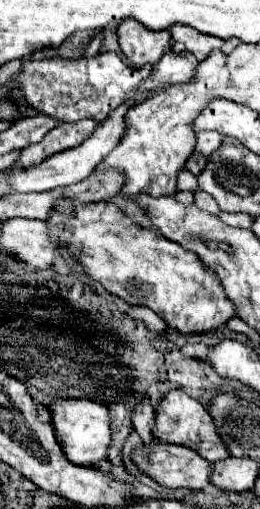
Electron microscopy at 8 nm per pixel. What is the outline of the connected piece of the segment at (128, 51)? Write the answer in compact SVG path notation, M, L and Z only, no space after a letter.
M134 18L122 22L118 26L118 42L122 54L132 62L134 68L142 68L144 64L156 64L164 54L170 52L170 32L150 34L144 26L138 26Z

